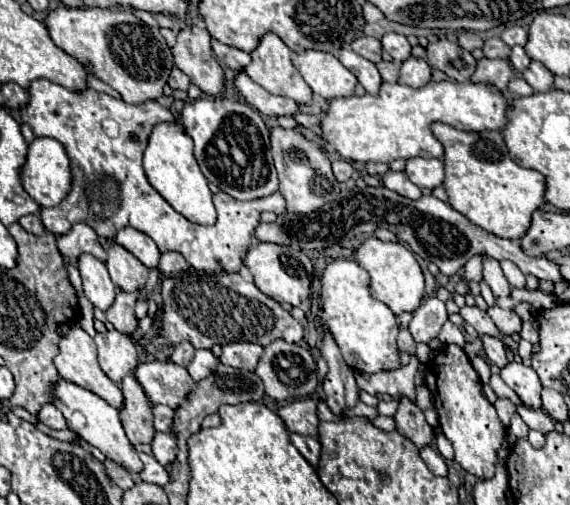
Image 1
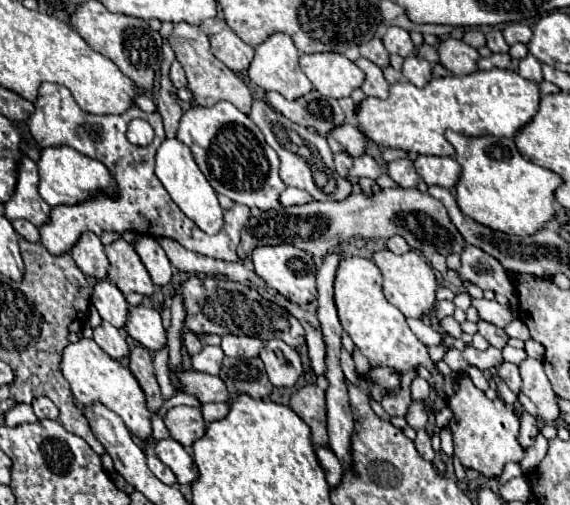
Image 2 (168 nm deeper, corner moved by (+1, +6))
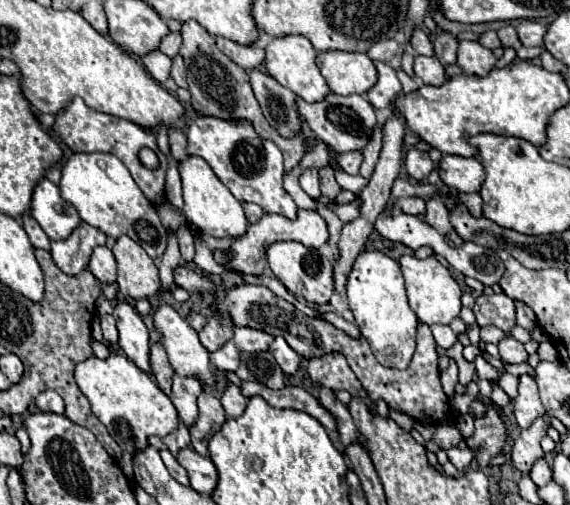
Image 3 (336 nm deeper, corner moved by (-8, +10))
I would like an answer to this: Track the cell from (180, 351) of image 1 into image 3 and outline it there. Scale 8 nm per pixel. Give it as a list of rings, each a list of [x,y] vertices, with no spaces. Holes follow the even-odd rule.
[[[212,312],[208,316],[208,324],[198,332],[198,336],[200,336],[202,346],[208,352],[216,352],[224,342],[232,338],[232,330],[234,330],[234,324],[228,316]]]

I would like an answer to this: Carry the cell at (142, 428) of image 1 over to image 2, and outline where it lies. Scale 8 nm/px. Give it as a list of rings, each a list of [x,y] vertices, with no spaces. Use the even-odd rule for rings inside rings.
[[[137,346],[129,354],[129,368],[135,374],[137,382],[141,384],[141,388],[143,388],[143,392],[147,396],[147,402],[149,402],[149,410],[155,416],[157,410],[163,406],[163,398],[161,398],[161,390],[159,390],[157,378],[155,378],[151,354],[143,346]]]

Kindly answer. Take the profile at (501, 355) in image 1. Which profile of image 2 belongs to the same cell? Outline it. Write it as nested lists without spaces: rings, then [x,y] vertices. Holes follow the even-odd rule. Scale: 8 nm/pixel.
[[[503,362],[497,370],[497,374],[507,382],[507,386],[511,388],[511,392],[515,396],[521,394],[521,376],[519,376],[519,368],[515,364],[509,364],[509,362]]]

